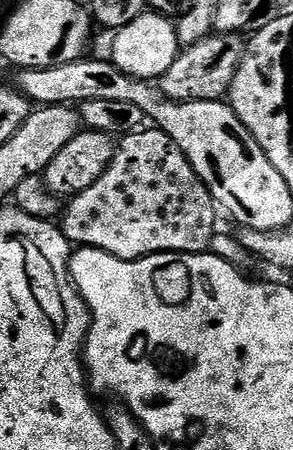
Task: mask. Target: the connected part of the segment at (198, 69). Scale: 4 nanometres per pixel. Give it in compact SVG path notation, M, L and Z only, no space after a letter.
M216 32L187 45L178 55L174 66L166 70L158 81L161 96L165 100L179 100L181 104L191 100L218 100L229 95L234 74L244 57L246 40L239 32Z

